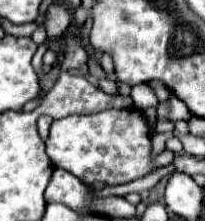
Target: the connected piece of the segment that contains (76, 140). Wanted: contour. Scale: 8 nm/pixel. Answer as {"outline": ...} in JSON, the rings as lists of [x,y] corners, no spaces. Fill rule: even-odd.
{"outline":[[[106,109],[94,115],[72,115],[54,121],[48,135],[48,157],[54,167],[66,169],[80,177],[86,185],[102,181],[104,185],[122,185],[142,179],[156,167],[172,163],[174,153],[152,153],[148,123],[138,109]]]}

